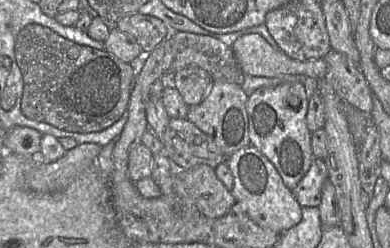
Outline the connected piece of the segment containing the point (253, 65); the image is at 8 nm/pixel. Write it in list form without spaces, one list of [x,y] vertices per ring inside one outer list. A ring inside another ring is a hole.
[[[249,33],[239,37],[232,45],[234,56],[245,75],[276,77],[279,75],[304,75],[314,79],[324,78],[324,59],[296,61],[281,51],[276,51],[259,34]]]

